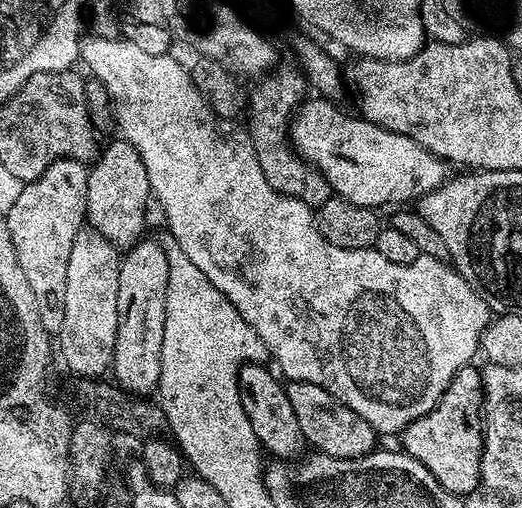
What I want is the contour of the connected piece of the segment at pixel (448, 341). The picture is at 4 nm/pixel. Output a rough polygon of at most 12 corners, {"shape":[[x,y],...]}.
{"shape":[[86,37],[172,241],[382,435],[478,357],[448,261],[317,231],[172,53]]}

